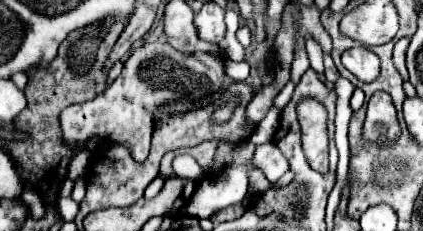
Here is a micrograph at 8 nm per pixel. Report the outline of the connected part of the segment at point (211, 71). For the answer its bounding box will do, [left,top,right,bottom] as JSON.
[61,41,225,163]

